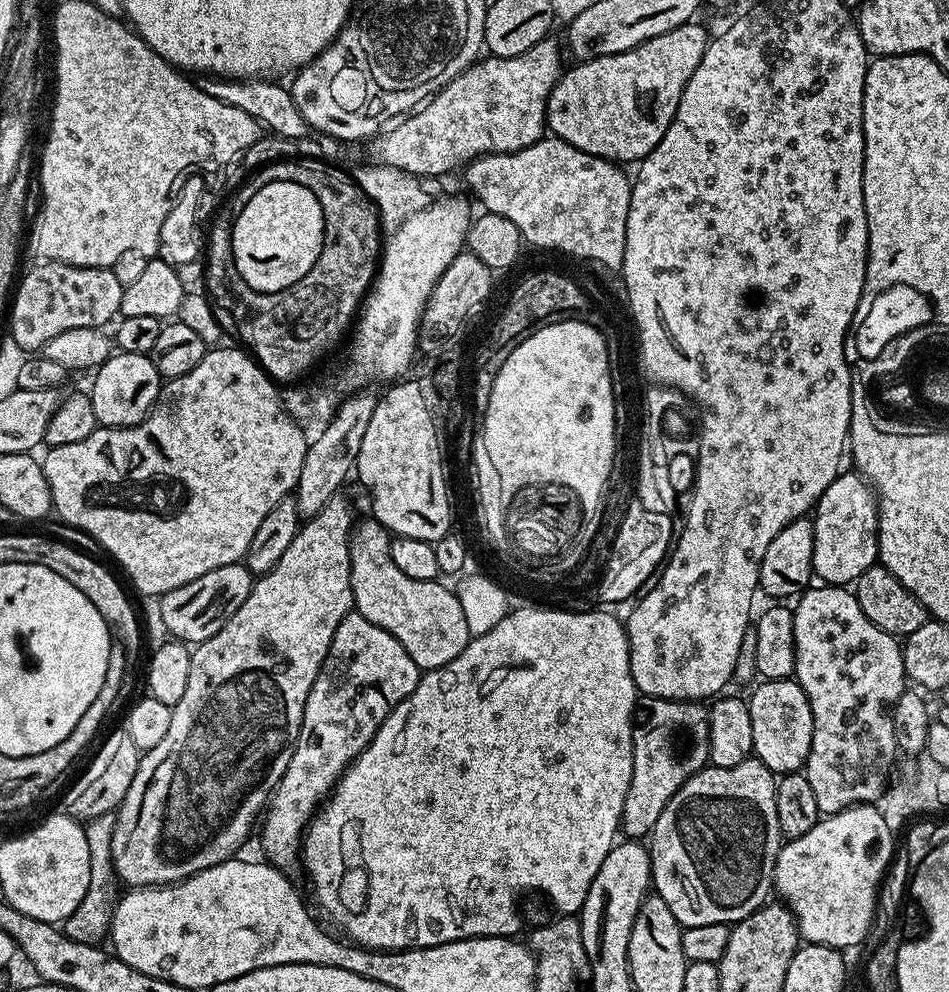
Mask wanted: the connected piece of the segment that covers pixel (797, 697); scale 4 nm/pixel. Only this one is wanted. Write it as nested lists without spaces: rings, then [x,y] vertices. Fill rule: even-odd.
[[[795,679],[764,680],[753,690],[752,696],[747,697],[750,710],[750,726],[754,729],[755,759],[760,760],[774,774],[799,772],[804,767],[806,758],[810,754],[810,738],[814,734],[814,718],[810,714],[810,702],[802,690],[802,686]]]

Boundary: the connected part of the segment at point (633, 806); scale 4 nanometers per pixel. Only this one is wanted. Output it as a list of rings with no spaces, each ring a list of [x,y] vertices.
[[[652,700],[652,713],[644,724],[644,729],[637,731],[632,738],[632,773],[630,790],[626,790],[626,802],[622,810],[623,835],[628,838],[644,838],[651,833],[658,822],[658,814],[666,810],[666,802],[678,794],[678,790],[696,772],[700,772],[709,763],[710,722],[708,708],[695,700]]]

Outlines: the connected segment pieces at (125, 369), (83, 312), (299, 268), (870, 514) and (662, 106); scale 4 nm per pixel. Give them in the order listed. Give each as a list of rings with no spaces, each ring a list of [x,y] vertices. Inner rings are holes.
[[[117,351],[95,369],[90,395],[97,425],[105,428],[129,428],[141,424],[160,397],[162,377],[151,355]]]
[[[45,260],[33,263],[28,273],[19,277],[10,300],[12,329],[10,335],[28,354],[39,353],[57,334],[65,330],[104,328],[120,316],[125,281],[115,276],[113,269],[70,266]]]
[[[288,181],[271,182],[268,186],[263,186],[262,189],[258,190],[258,192],[254,194],[253,198],[250,199],[250,202],[240,204],[238,210],[240,210],[240,213],[238,213],[237,216],[234,216],[234,219],[231,221],[233,262],[236,264],[236,274],[240,276],[241,281],[243,281],[245,285],[249,284],[249,289],[251,289],[253,293],[285,291],[292,284],[303,278],[303,275],[306,274],[312,266],[314,266],[315,259],[318,258],[319,251],[322,250],[324,224],[322,207],[319,206],[318,198],[306,186]]]
[[[852,470],[841,471],[839,476],[826,486],[822,498],[816,503],[812,529],[814,530],[814,554],[812,555],[812,571],[817,581],[828,586],[848,586],[856,581],[872,564],[877,563],[880,555],[880,517],[876,503],[876,493],[871,484],[863,476]]]
[[[689,22],[674,30],[666,30],[666,34],[658,34],[658,38],[650,38],[622,54],[593,56],[591,60],[573,63],[573,68],[561,75],[548,99],[547,131],[555,139],[565,140],[586,154],[602,156],[613,162],[639,162],[649,156],[654,146],[662,142],[678,110],[682,90],[686,90],[690,74],[698,70],[698,62],[702,62],[702,54],[708,49],[710,33],[696,23]]]

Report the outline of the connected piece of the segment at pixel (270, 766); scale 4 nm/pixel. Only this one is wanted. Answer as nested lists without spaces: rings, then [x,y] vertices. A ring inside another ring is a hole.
[[[344,494],[332,496],[330,502],[326,502],[326,506],[322,506],[322,510],[318,510],[316,516],[307,517],[301,523],[300,533],[296,535],[294,542],[290,542],[286,554],[282,554],[282,558],[278,558],[278,566],[274,566],[274,570],[270,570],[253,583],[246,602],[242,602],[242,606],[238,606],[236,613],[226,622],[226,626],[222,626],[222,630],[218,630],[218,634],[206,638],[191,649],[190,678],[186,682],[186,694],[182,694],[182,698],[178,698],[178,702],[171,705],[170,730],[166,730],[166,735],[162,738],[162,742],[158,742],[158,746],[154,746],[141,755],[140,765],[134,774],[134,782],[130,782],[130,790],[126,790],[126,798],[120,803],[120,807],[115,813],[116,825],[113,828],[111,871],[120,884],[122,882],[128,884],[124,886],[132,888],[154,888],[166,884],[176,884],[210,866],[218,866],[222,862],[233,859],[239,853],[236,851],[243,846],[244,839],[247,838],[248,831],[252,828],[252,823],[256,819],[256,823],[261,819],[268,801],[272,799],[273,792],[286,774],[286,766],[290,766],[290,758],[296,749],[296,739],[302,726],[306,698],[318,678],[322,662],[328,657],[328,647],[342,618],[346,618],[349,612],[353,611],[351,592],[353,529],[351,502],[344,497]]]

